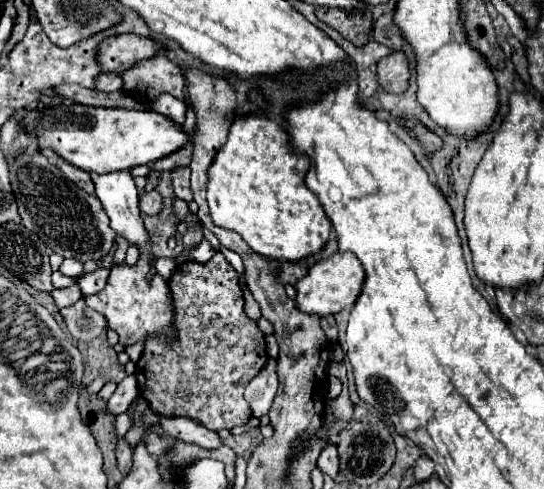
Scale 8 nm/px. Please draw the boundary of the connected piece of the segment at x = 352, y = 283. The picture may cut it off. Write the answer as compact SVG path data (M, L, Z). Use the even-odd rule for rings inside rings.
M335 252L329 258L317 260L311 268L309 274L297 282L297 308L301 312L307 314L319 314L319 316L327 316L327 314L337 314L345 308L353 308L357 296L361 294L365 282L365 270L363 264L359 262L359 258L353 252Z

